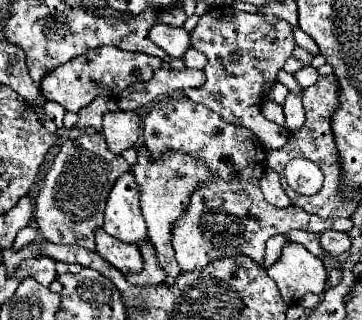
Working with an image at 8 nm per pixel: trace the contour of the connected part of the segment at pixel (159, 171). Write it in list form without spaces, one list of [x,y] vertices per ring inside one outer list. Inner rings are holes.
[[[147,147],[139,149],[139,159],[131,167],[131,171],[133,171],[133,175],[135,175],[135,179],[141,187],[141,211],[143,211],[143,217],[147,221],[147,237],[157,249],[157,257],[159,257],[161,267],[167,271],[165,283],[173,285],[173,279],[179,275],[179,267],[177,267],[177,261],[175,261],[173,245],[171,245],[171,227],[181,217],[181,213],[185,211],[191,191],[201,181],[209,179],[211,175],[209,175],[209,171],[205,169],[203,163],[193,161],[189,155],[169,153],[161,159],[153,159]]]

